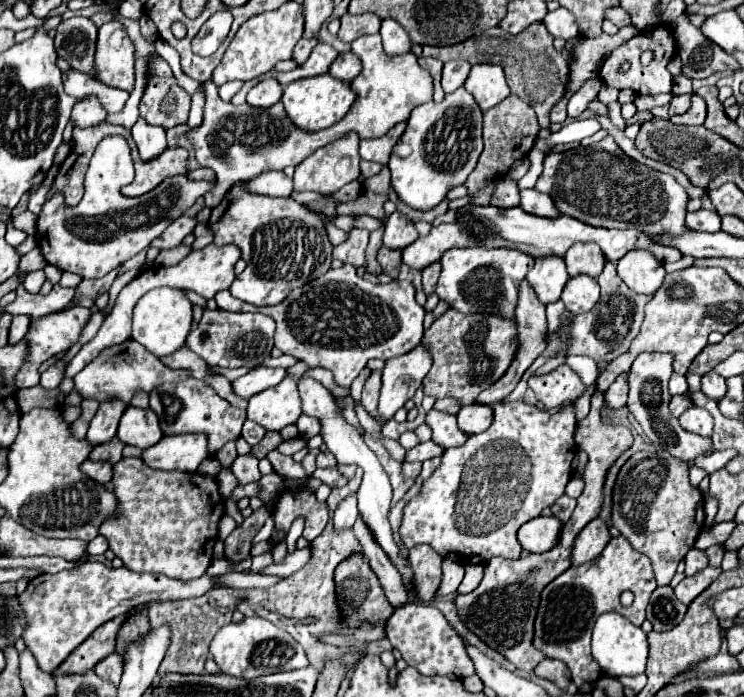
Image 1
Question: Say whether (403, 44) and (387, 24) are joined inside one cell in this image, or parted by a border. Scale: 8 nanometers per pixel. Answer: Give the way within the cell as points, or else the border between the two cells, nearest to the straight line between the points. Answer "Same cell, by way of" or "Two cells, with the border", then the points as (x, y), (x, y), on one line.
Same cell, by way of (389, 39)

